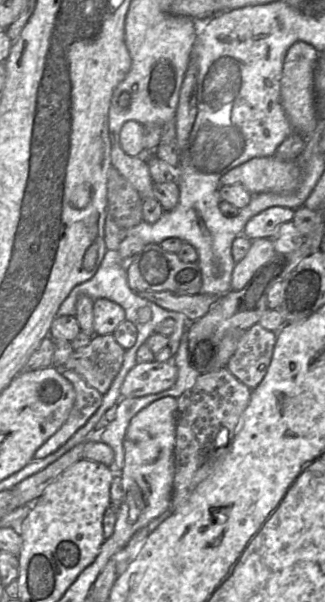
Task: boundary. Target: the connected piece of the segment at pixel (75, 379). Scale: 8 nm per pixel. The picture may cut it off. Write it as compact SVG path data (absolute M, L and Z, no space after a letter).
M61 369L61 373L74 387L74 404L66 421L37 449L33 460L41 460L57 451L87 422L102 403L102 394L89 386L79 374L69 369Z

